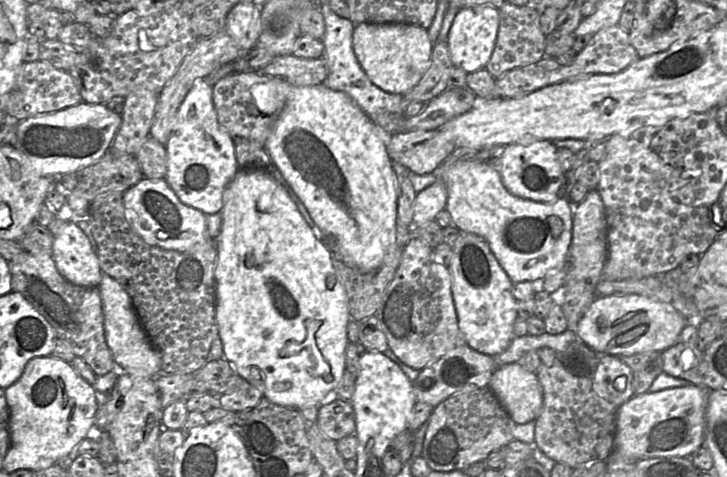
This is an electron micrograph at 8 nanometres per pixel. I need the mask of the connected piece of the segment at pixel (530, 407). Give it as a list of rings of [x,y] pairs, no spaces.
[[[519,362],[497,368],[490,384],[491,390],[516,424],[535,421],[543,407],[543,391],[537,373],[526,370]]]

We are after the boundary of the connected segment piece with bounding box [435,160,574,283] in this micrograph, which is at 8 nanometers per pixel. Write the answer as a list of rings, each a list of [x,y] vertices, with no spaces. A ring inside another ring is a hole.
[[[476,160],[444,161],[435,173],[438,180],[446,185],[448,197],[444,210],[450,213],[453,225],[460,232],[482,237],[512,283],[544,279],[568,266],[574,206],[566,196],[561,195],[552,202],[536,202],[514,196],[505,188],[498,170]]]

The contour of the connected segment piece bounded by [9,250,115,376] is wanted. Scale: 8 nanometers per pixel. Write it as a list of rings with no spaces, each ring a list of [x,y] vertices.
[[[27,251],[13,258],[10,262],[12,289],[21,293],[26,300],[48,321],[58,339],[66,341],[74,354],[82,358],[96,376],[104,376],[115,369],[115,361],[106,343],[102,301],[97,287],[81,287],[67,281],[58,271],[52,255],[34,255]]]

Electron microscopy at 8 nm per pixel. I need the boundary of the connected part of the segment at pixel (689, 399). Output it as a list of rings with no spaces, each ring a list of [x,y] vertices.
[[[690,384],[634,395],[617,409],[615,451],[631,461],[658,457],[691,457],[705,440],[709,391]]]

